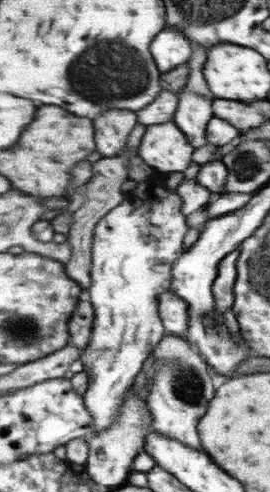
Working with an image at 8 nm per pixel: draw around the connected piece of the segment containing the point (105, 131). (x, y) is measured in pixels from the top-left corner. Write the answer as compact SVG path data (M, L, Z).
M111 109L93 119L97 128L97 151L109 160L119 155L128 144L128 135L138 125L137 112Z

